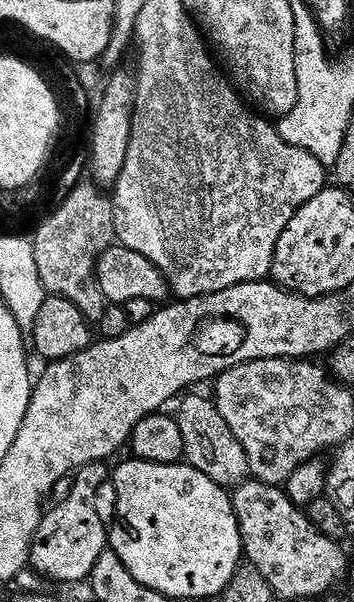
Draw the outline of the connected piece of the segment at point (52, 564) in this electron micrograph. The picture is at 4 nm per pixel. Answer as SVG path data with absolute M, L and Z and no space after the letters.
M81 484L77 492L71 493L62 502L58 512L48 513L31 553L32 571L37 571L39 575L46 576L57 584L77 584L80 580L88 581L92 577L95 562L99 562L99 558L107 550L110 534L107 524L105 528L104 514L93 501L96 496L95 485Z

